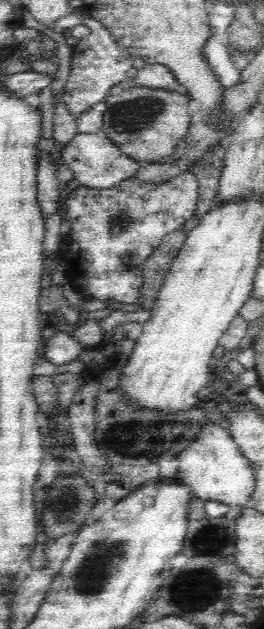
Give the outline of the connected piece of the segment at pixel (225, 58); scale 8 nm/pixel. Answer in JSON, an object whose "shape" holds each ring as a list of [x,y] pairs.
{"shape":[[[212,34],[203,47],[203,54],[221,86],[231,88],[239,83],[240,71],[234,66],[230,51]]]}

